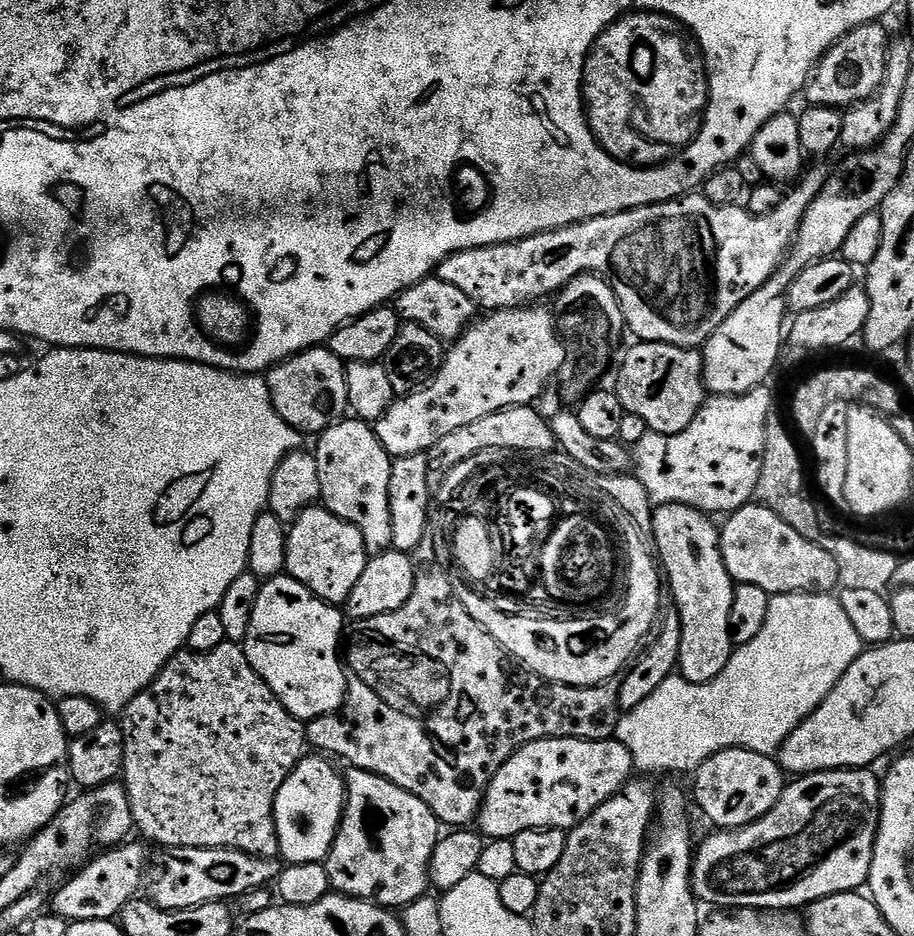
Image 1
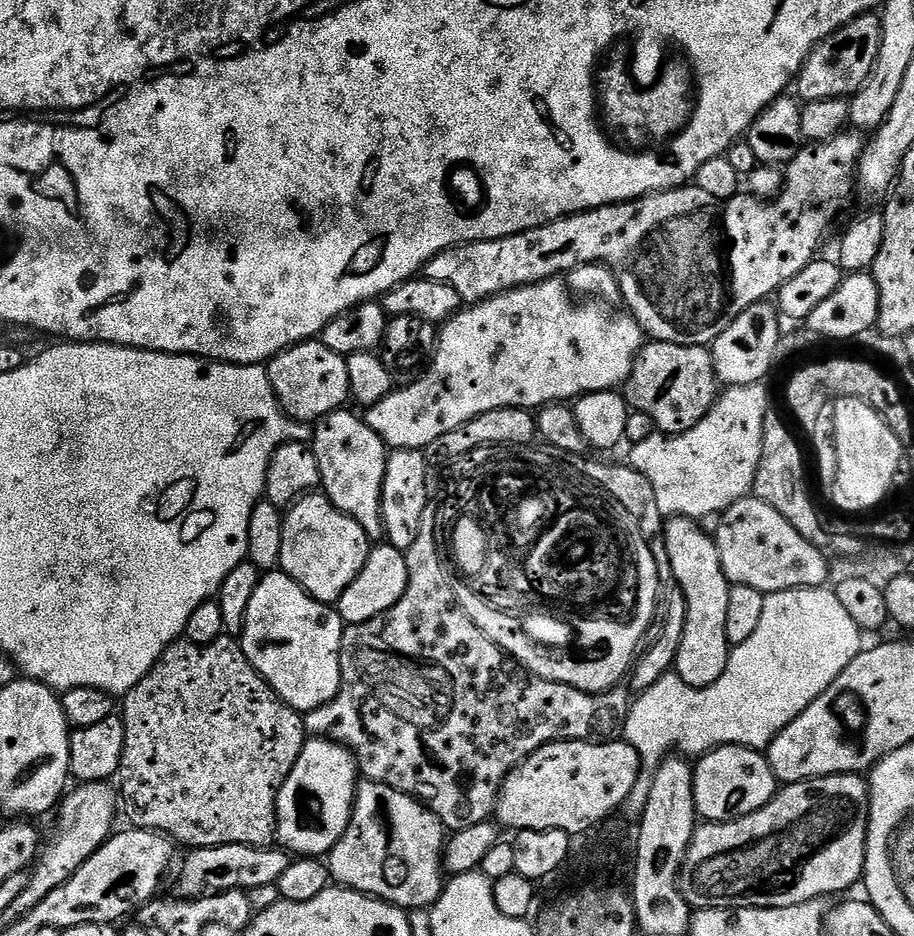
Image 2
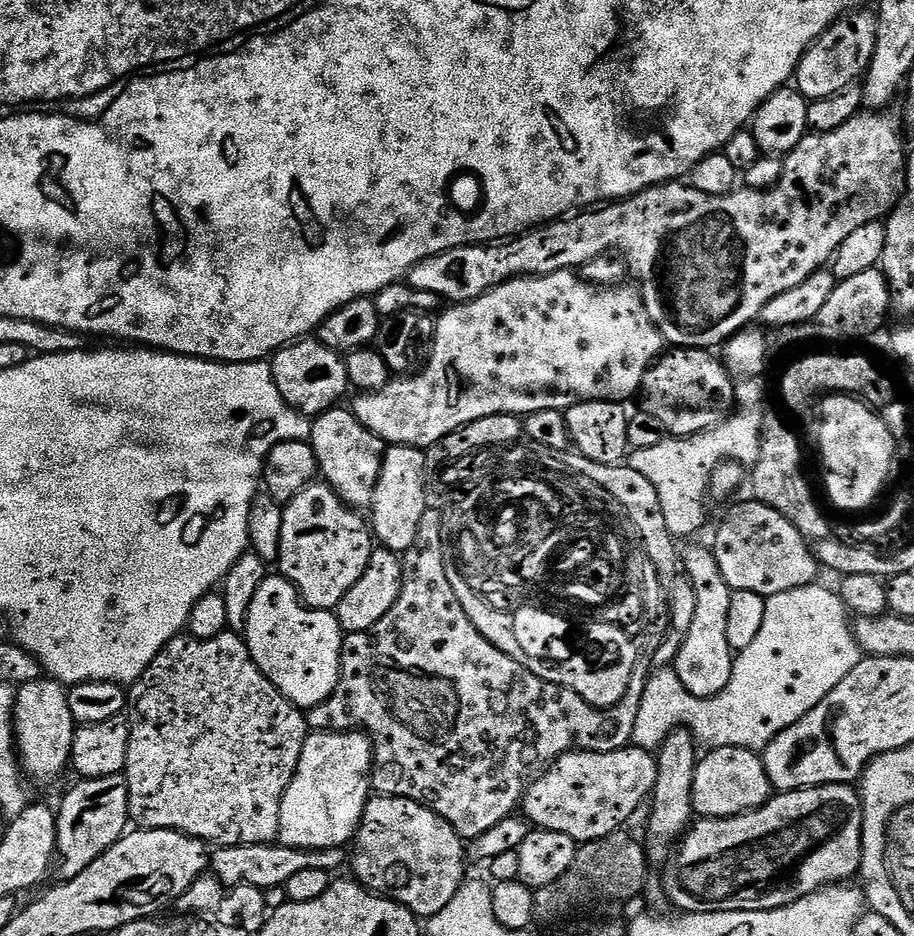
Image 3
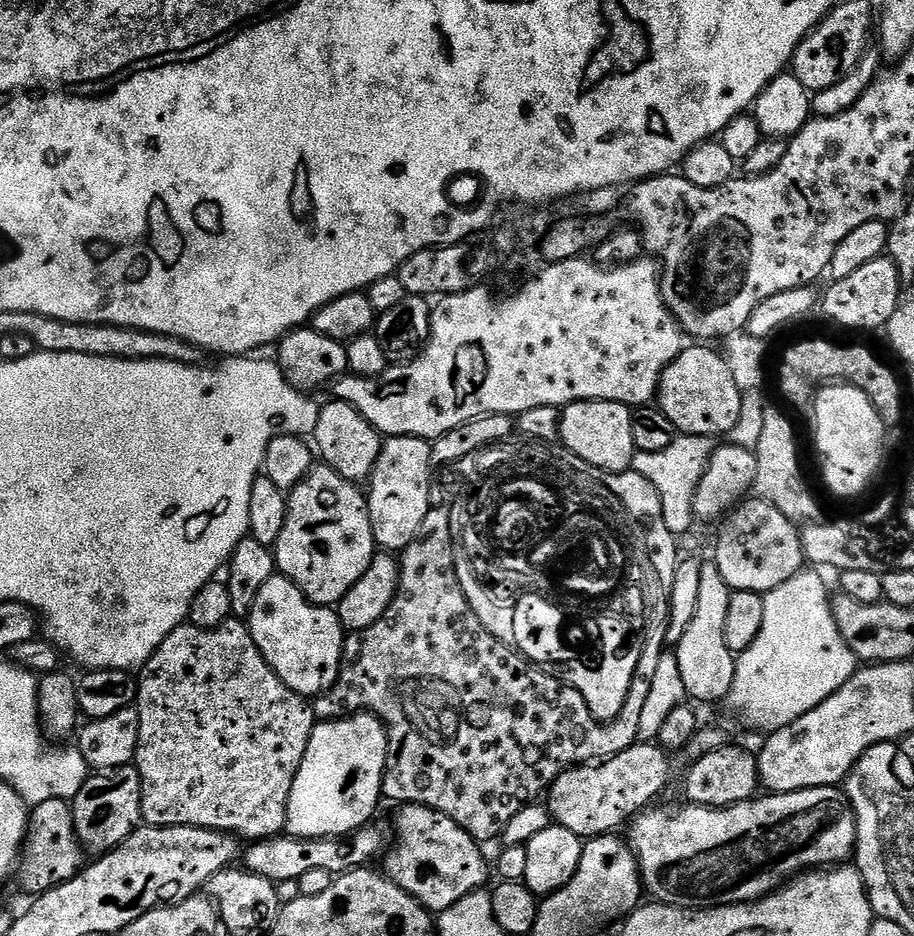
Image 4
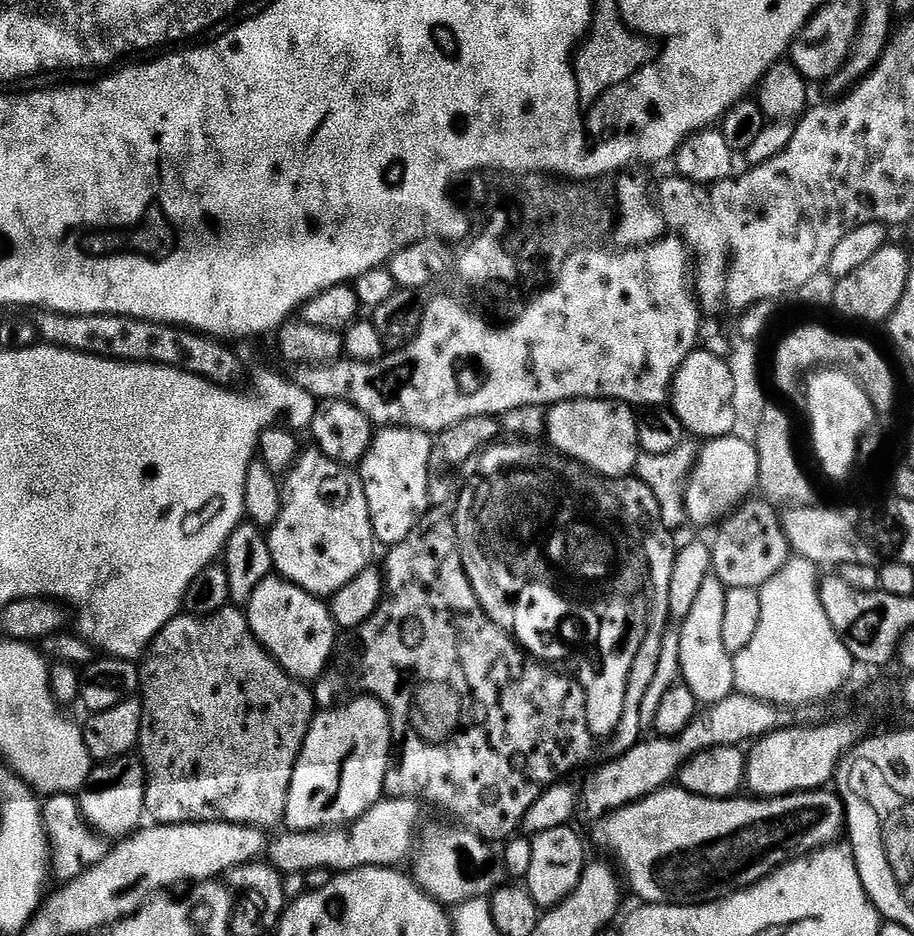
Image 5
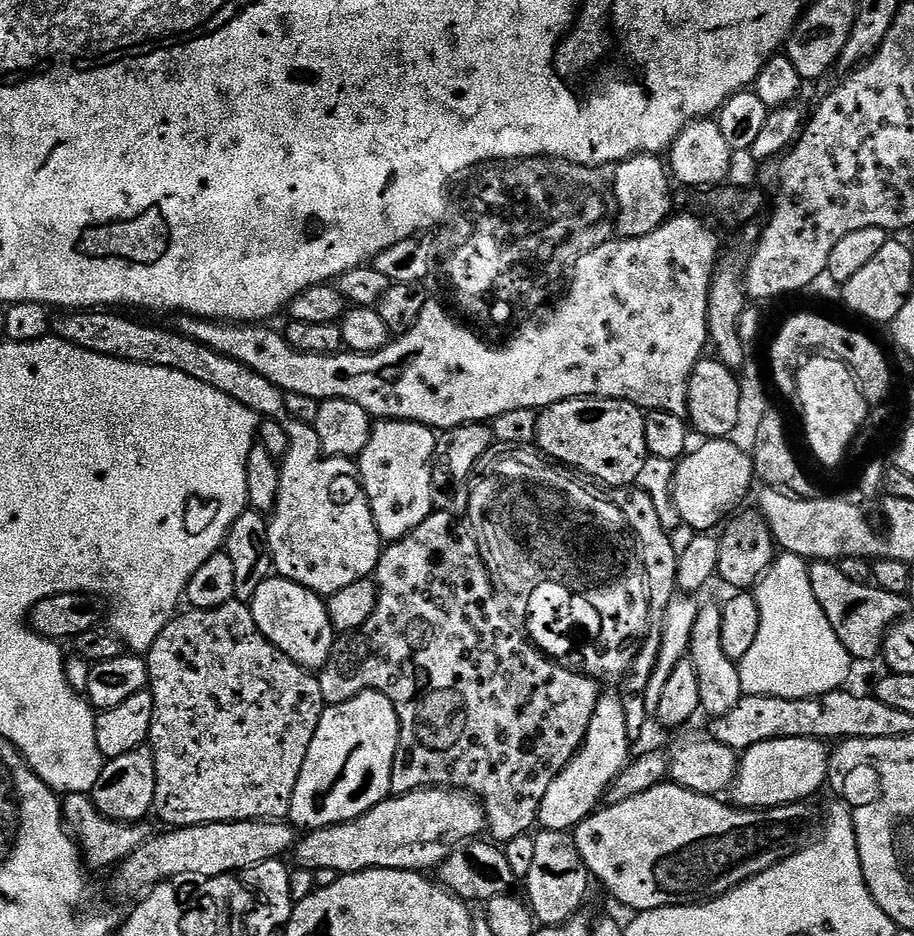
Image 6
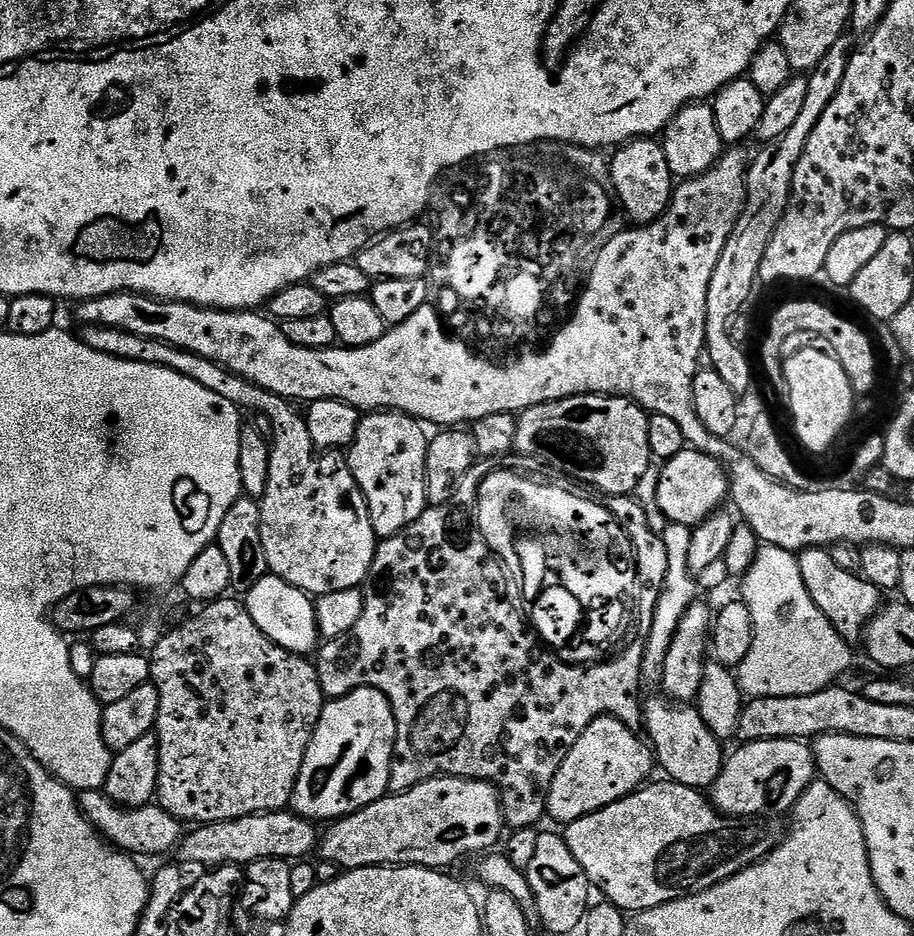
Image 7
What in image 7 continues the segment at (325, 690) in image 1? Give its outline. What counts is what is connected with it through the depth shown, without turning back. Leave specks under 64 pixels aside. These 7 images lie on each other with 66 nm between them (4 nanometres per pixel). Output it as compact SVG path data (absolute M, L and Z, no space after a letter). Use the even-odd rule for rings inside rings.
M274 575L263 576L246 594L246 607L250 618L262 630L266 638L270 638L286 651L299 656L308 656L317 651L322 637L316 621L316 605L313 597L290 582Z

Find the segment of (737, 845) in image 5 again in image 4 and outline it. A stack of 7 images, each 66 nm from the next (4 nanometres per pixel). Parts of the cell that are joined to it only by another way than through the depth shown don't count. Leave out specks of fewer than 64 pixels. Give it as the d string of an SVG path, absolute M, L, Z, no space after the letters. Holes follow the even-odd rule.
M839 787L831 788L807 788L797 792L777 792L775 794L764 794L759 798L753 798L735 804L729 808L702 808L699 806L687 806L680 808L677 812L671 812L668 808L649 807L631 821L626 832L626 839L632 845L632 851L636 853L636 860L640 863L640 879L645 893L648 892L653 901L661 904L672 904L675 908L722 908L729 904L752 904L755 900L768 896L777 888L784 887L789 880L809 871L820 870L825 866L840 866L844 860L856 851L856 815L852 809L852 803L848 801L847 795Z

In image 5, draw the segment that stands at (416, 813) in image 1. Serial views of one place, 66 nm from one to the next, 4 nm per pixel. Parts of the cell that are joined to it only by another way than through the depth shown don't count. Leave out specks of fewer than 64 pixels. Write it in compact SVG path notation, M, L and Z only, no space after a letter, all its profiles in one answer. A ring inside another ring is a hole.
M463 827L440 828L428 837L423 837L422 843L415 849L414 861L416 869L410 872L417 886L431 900L445 906L465 904L471 900L482 900L491 897L497 888L506 884L506 873L501 857L491 852L489 841L476 835L475 832Z

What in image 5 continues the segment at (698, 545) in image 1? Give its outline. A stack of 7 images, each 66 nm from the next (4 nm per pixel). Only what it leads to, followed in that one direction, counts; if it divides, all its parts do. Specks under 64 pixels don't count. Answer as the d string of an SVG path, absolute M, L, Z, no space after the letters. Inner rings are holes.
M710 574L698 590L698 598L694 598L690 614L686 614L678 628L681 644L679 675L700 706L722 702L733 695L736 686L733 657L729 656L726 646L722 646L722 618L726 611L727 593L723 582L715 574Z

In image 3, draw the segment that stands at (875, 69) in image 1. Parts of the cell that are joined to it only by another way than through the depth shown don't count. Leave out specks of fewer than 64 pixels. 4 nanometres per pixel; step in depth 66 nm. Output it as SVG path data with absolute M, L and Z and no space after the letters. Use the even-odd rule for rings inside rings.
M857 10L835 20L823 34L802 54L800 65L796 67L794 87L805 100L830 98L846 86L857 83L867 72L870 58L874 58L874 42L878 42L878 22L876 12Z

